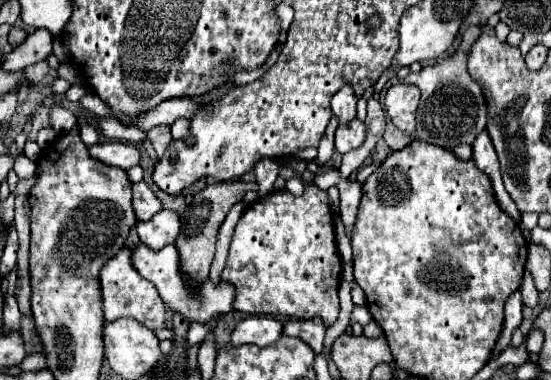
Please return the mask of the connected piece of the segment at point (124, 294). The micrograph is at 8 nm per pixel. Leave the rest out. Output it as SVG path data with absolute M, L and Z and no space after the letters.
M120 249L114 259L110 259L102 269L100 269L100 289L102 289L102 309L104 309L104 319L114 321L118 317L130 315L136 321L140 321L144 327L150 331L160 331L164 329L164 303L156 291L156 287L150 281L144 281L136 269L130 263L130 253L128 249Z

